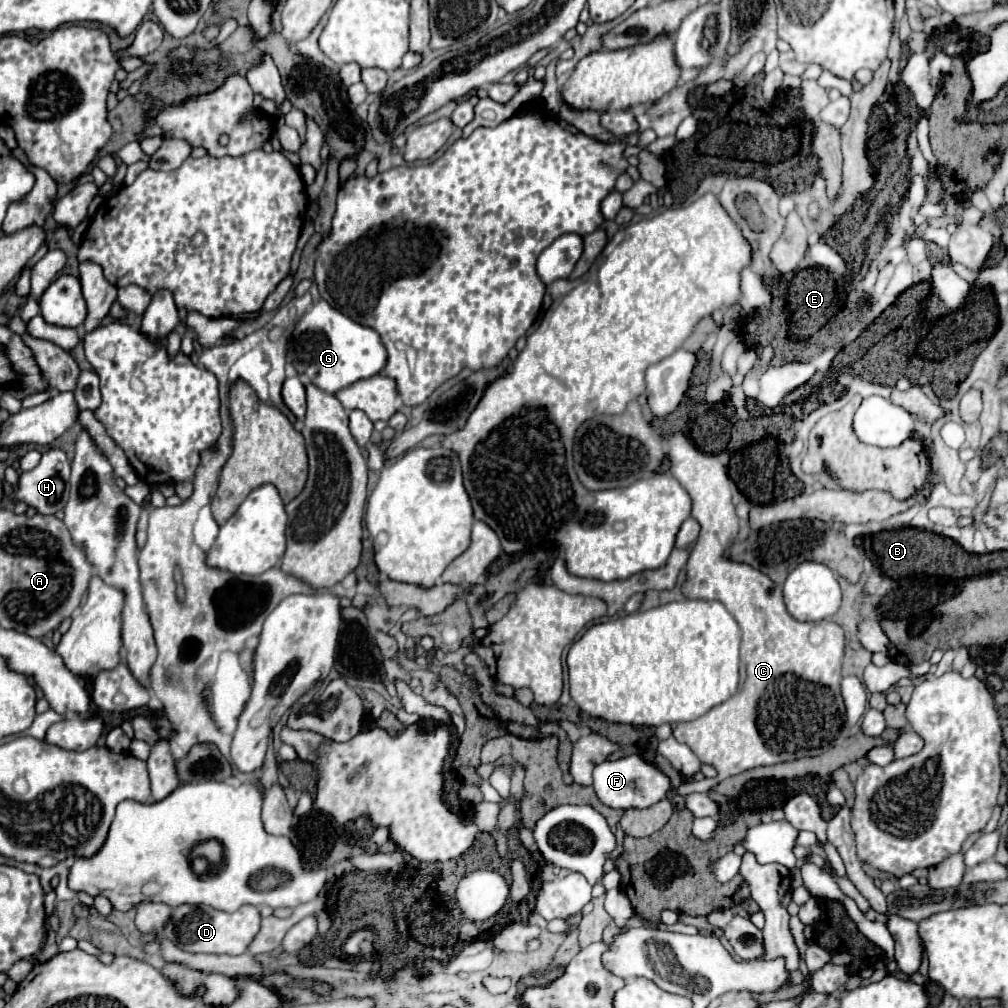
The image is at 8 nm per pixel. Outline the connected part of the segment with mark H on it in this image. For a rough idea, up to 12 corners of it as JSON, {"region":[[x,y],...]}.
{"region":[[59,449],[19,475],[15,501],[43,515],[67,503],[71,463]]}

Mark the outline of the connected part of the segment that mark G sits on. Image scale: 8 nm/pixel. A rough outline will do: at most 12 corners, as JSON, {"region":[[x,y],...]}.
{"region":[[321,299],[295,325],[301,377],[337,393],[385,367],[377,331]]}

